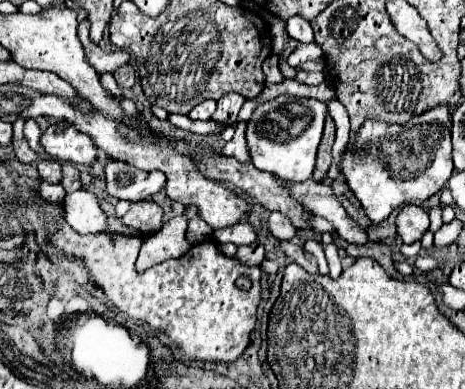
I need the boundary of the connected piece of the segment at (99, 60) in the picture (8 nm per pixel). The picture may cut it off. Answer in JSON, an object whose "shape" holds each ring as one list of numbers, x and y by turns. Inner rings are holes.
{"shape":[[81,21,79,23,79,39,81,39,81,45,85,49,85,55,87,55,87,61,99,71,99,73,105,73,105,71,115,71,119,69,121,65,129,63,129,53,127,51,117,51,117,53,103,53,91,39,89,39,89,21]]}

